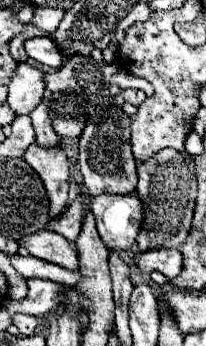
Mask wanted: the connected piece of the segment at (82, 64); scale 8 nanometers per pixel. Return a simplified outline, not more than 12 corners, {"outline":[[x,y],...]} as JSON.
{"outline":[[73,55],[45,75],[89,119],[79,169],[91,197],[137,187],[131,123],[109,93],[117,63]]}

